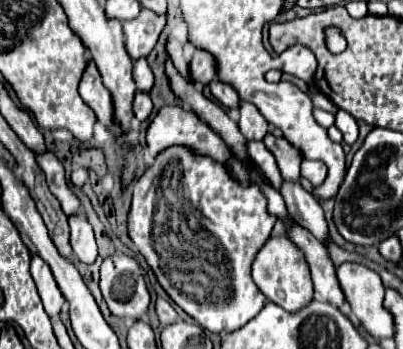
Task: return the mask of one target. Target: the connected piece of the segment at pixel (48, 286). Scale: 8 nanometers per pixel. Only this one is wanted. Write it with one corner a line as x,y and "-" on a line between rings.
32,254
32,262
30,262
30,274
36,282
38,294
44,302
44,310
48,312
50,318
56,318
60,314
60,308
64,304
64,296
52,276
52,270
46,266
46,262
40,256

